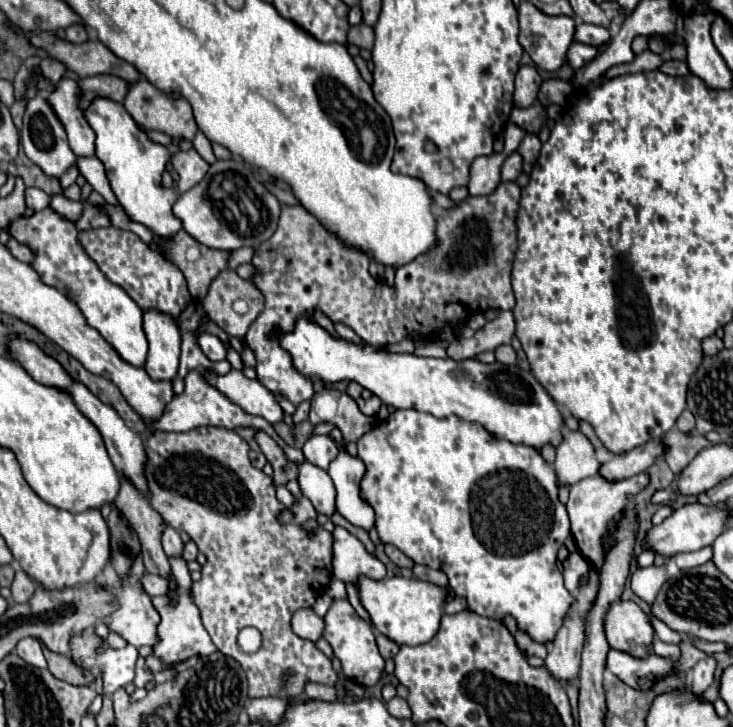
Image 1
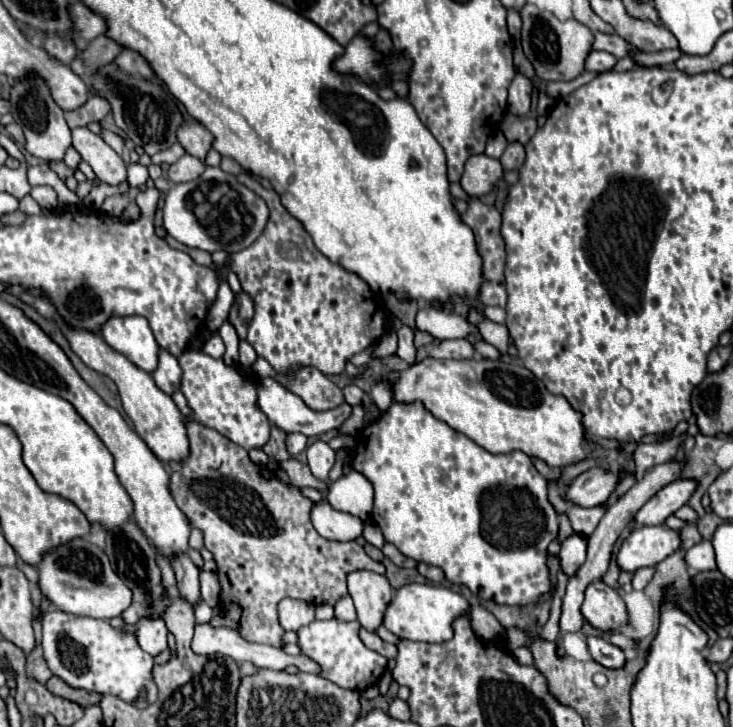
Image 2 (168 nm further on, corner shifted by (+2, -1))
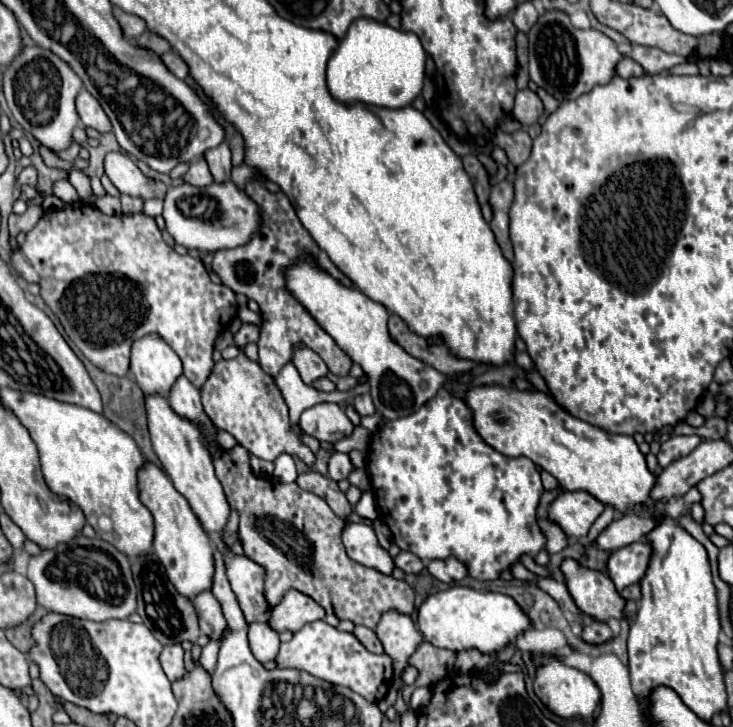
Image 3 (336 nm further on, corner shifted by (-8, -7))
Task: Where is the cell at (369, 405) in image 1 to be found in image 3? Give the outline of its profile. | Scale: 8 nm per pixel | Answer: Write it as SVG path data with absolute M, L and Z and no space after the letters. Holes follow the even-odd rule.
M316 404L300 416L300 428L320 442L338 442L352 434L354 426L338 404Z

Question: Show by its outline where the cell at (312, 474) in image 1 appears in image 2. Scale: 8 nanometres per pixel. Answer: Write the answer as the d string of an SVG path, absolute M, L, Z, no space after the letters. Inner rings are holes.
M320 502L312 510L312 524L316 532L328 540L352 542L362 536L364 522L356 516L334 510L328 502Z

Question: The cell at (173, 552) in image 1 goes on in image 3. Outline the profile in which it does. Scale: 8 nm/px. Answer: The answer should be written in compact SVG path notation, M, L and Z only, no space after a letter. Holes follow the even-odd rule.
M204 590L192 600L192 604L198 612L200 630L204 634L208 634L210 638L218 638L222 634L222 630L226 628L226 618L224 618L220 602L214 598L214 594L210 590Z

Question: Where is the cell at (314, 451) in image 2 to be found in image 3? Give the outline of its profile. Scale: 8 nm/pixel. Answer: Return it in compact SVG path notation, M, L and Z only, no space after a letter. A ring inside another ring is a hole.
M332 452L332 456L330 456L330 460L328 460L328 478L332 478L332 480L342 480L342 478L346 478L348 474L350 474L350 470L352 470L354 466L352 466L352 462L350 462L350 458L348 458L348 454L342 454L342 452Z

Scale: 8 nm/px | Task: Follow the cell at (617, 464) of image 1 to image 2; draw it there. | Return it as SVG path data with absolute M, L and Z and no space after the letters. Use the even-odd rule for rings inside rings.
M594 466L576 476L564 490L564 500L582 508L600 506L618 486L618 478L610 468Z

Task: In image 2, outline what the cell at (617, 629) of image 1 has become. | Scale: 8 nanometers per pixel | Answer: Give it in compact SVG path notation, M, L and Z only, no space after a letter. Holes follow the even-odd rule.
M602 580L588 584L580 610L582 616L600 630L616 630L628 622L628 612L622 596Z

